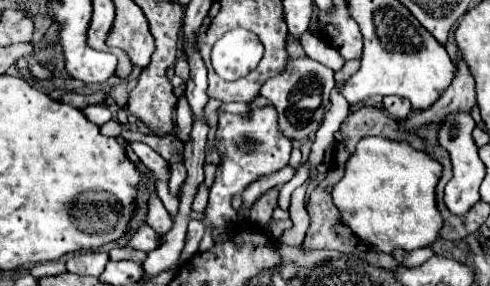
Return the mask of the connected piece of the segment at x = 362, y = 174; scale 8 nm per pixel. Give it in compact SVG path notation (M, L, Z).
M365 136L359 140L355 152L345 162L345 174L333 188L333 202L341 212L343 222L353 230L357 238L367 244L379 246L379 250L391 254L395 248L415 250L425 248L437 240L443 218L435 206L435 186L441 176L441 164L427 154L413 150L405 142L389 142L379 136Z

